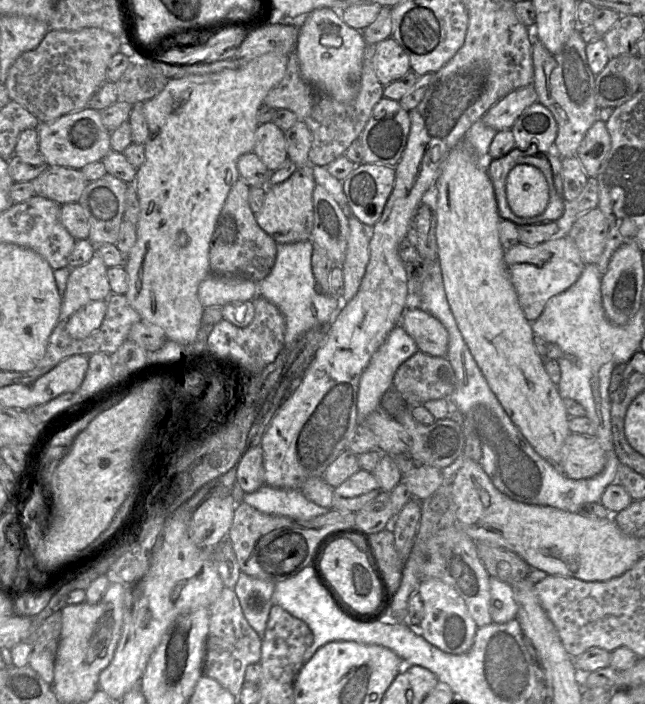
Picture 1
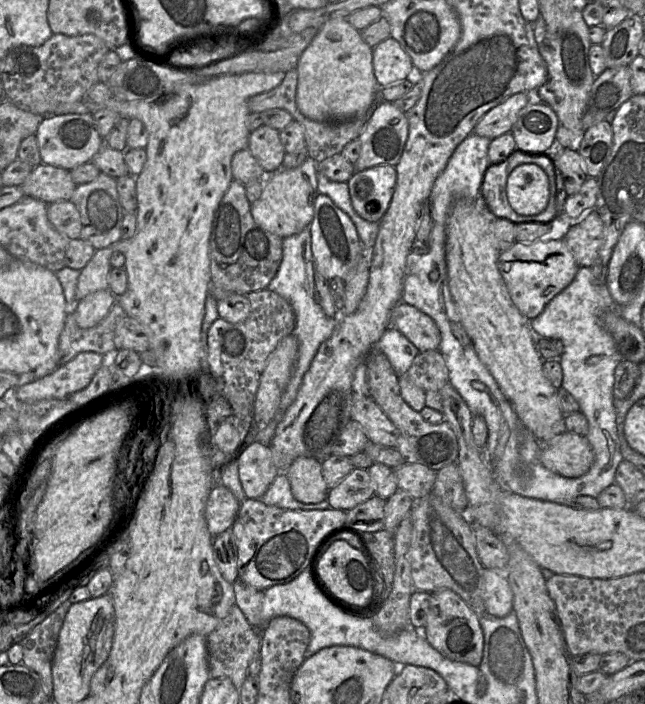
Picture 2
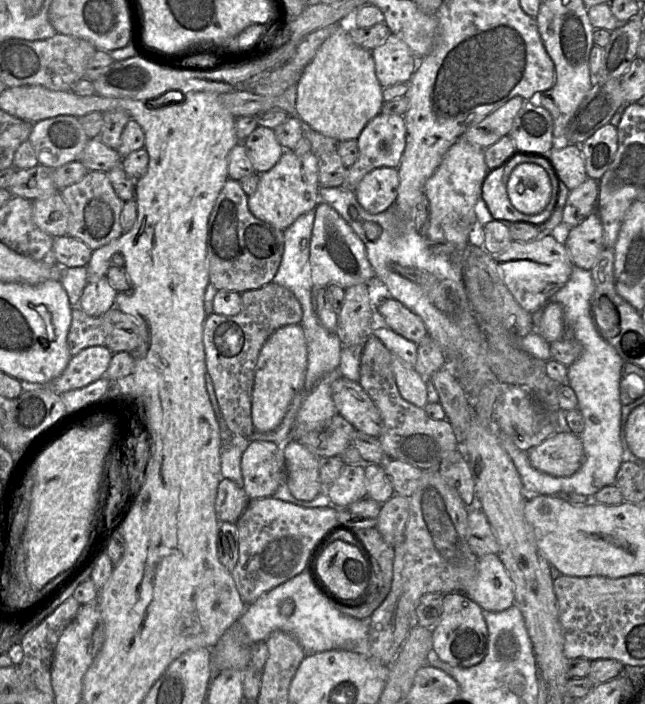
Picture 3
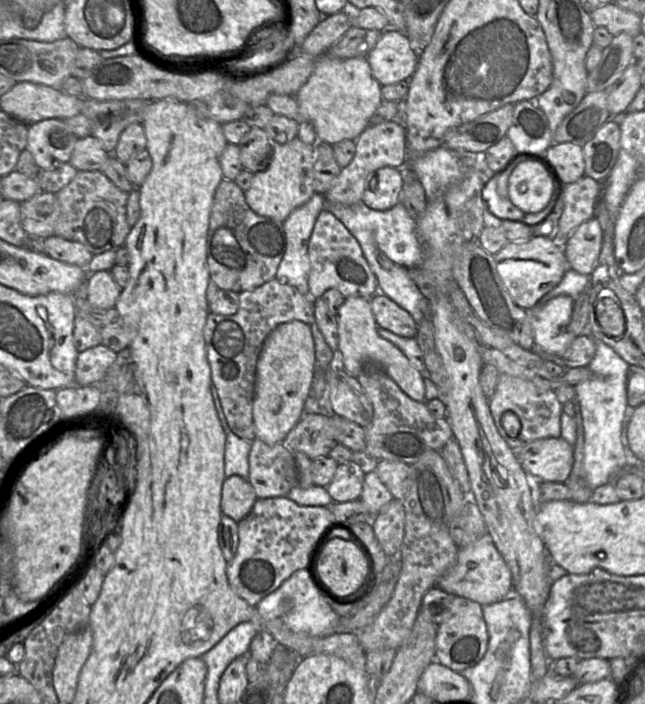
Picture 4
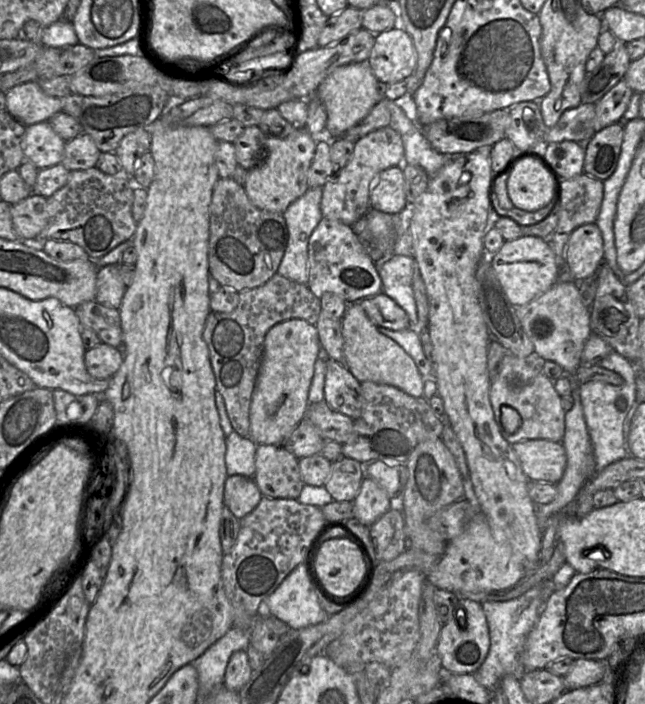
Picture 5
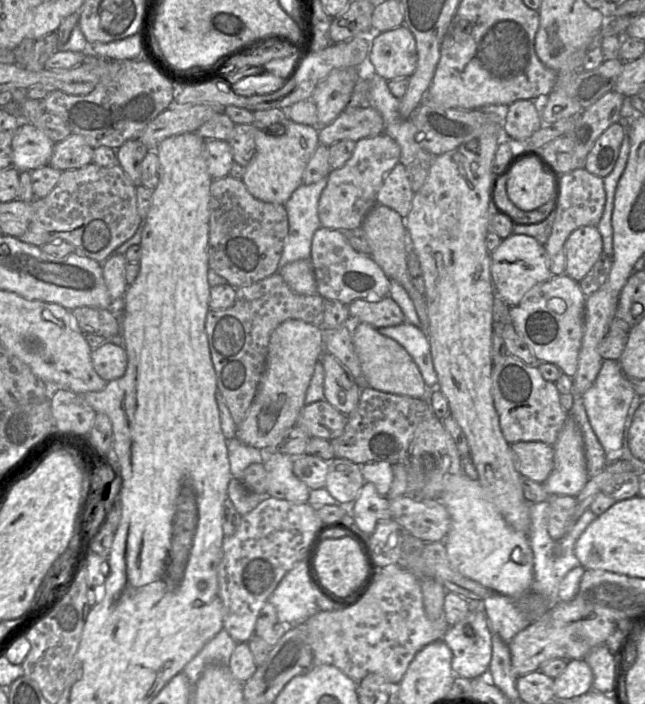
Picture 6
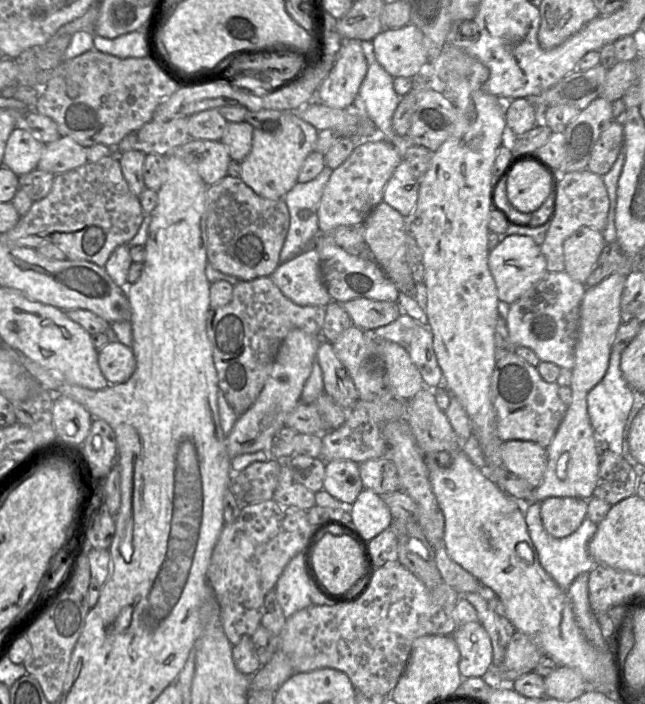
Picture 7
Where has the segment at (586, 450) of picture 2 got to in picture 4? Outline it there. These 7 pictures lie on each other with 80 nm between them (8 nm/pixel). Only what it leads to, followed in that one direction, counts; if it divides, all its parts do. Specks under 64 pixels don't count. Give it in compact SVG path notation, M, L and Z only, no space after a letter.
M562 437L542 438L514 449L532 480L565 483L574 464L574 446Z

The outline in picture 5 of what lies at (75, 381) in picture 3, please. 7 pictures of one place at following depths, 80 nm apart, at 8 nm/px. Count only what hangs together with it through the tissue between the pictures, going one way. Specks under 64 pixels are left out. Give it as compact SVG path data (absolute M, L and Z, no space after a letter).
M105 343L86 350L84 362L87 372L96 379L110 379L120 368L123 355L118 348Z

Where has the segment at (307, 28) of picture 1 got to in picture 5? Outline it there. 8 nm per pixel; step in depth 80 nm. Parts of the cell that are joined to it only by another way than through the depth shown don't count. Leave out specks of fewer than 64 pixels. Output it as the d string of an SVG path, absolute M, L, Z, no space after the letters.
M368 59L336 68L318 86L314 96L319 98L327 112L326 134L337 139L361 122L383 98L382 87L372 72Z

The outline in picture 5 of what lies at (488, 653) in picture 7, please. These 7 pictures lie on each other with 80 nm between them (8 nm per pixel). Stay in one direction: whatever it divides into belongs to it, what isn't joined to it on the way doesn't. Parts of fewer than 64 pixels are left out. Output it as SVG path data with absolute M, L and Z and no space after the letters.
M460 598L455 617L443 624L436 652L442 659L442 667L457 674L474 674L487 657L490 648L490 635L482 603Z

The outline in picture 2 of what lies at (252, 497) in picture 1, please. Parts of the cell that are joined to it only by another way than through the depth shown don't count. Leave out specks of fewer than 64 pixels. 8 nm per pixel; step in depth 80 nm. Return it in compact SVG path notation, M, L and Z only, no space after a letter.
M278 474L269 486L268 490L263 494L261 498L258 499L261 499L267 505L277 506L289 510L324 510L331 508L327 499L320 503L302 503L298 501L292 494L290 482L286 474Z

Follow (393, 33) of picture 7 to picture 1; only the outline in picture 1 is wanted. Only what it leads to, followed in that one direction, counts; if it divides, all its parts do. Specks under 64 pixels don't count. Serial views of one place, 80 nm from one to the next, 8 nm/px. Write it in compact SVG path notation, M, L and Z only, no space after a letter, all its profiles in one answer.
M389 37L376 44L375 69L379 82L386 86L411 71L409 56Z

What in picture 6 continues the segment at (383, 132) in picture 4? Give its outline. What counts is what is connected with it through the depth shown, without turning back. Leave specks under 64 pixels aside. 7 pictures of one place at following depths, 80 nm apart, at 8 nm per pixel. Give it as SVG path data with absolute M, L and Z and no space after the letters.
M386 133L357 141L351 158L343 167L332 170L328 175L328 183L321 194L318 204L321 227L335 230L352 230L361 227L368 212L378 204L376 200L377 193L386 175L400 162L400 155L400 146Z

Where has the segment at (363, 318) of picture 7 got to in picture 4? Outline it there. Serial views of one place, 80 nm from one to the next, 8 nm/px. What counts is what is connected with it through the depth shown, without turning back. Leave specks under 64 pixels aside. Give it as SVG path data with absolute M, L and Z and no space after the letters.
M377 292L371 297L370 304L378 326L401 337L416 338L418 324L405 309L392 299Z

